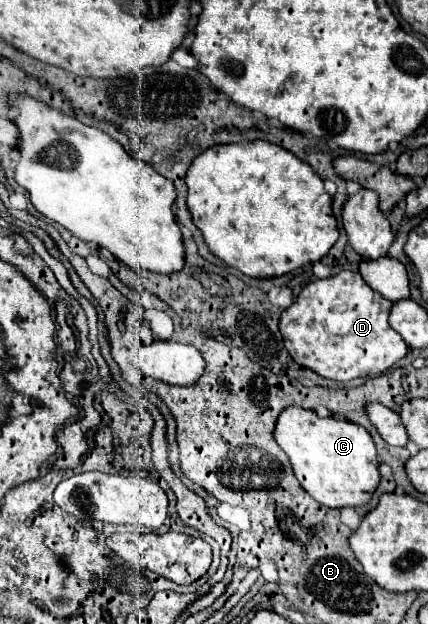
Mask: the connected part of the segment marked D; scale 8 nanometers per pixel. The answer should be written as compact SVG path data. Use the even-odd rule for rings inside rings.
M344 270L336 276L314 280L280 316L280 334L292 360L316 374L348 382L362 376L378 376L402 360L408 346L388 324L392 302L368 288L358 272Z

